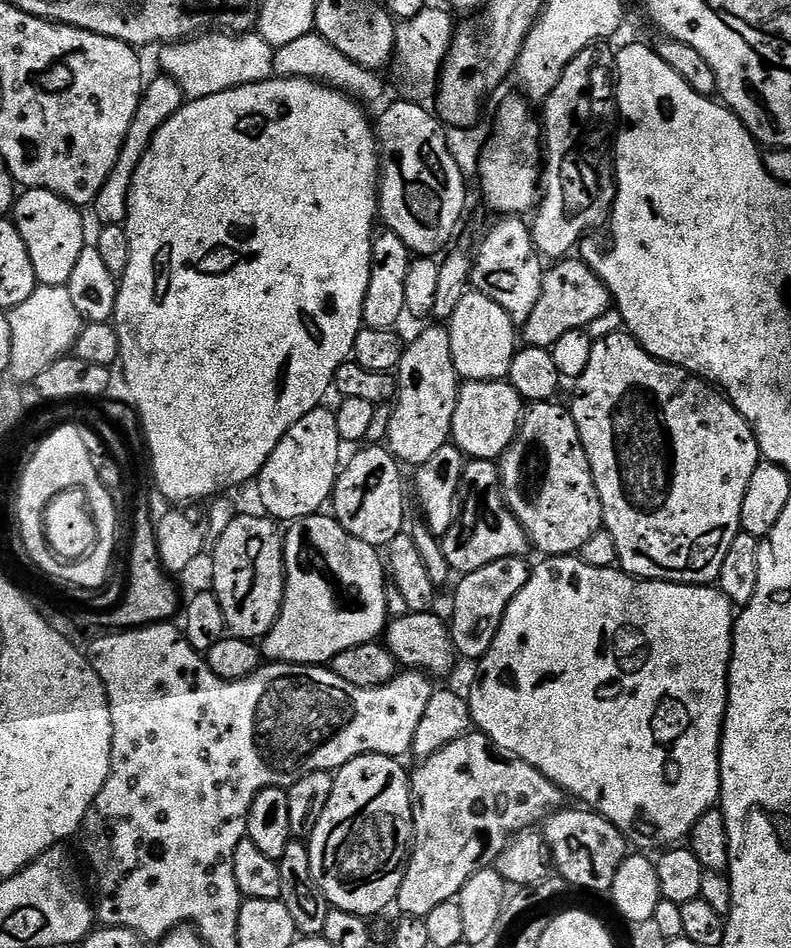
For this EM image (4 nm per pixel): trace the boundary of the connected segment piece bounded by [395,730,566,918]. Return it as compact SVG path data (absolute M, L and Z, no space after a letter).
M479 730L469 731L468 735L458 738L454 742L450 742L450 746L438 750L438 754L421 759L419 764L420 769L416 773L413 771L410 776L410 787L412 789L412 831L414 833L414 839L410 845L410 855L404 868L404 877L396 895L395 907L397 909L401 908L399 911L405 916L419 916L423 918L430 914L430 910L434 910L434 906L442 906L442 902L446 902L447 900L456 900L459 897L462 886L466 886L468 879L478 870L495 865L498 854L504 852L508 841L517 832L527 832L535 829L537 825L547 820L553 812L561 811L562 805L565 803L563 800L566 800L566 796L554 781L546 778L539 770L534 766L530 766L522 758L510 756L507 752L501 752L493 744L491 738Z

